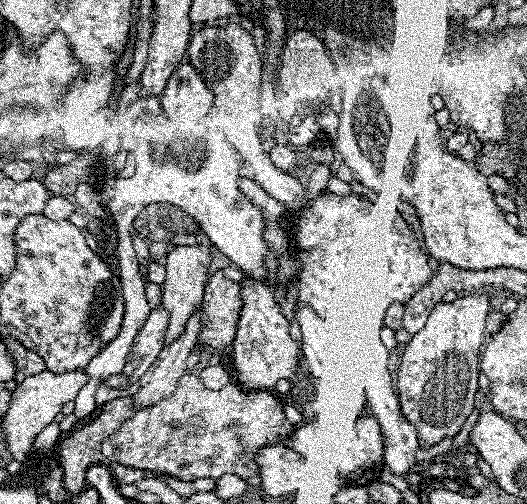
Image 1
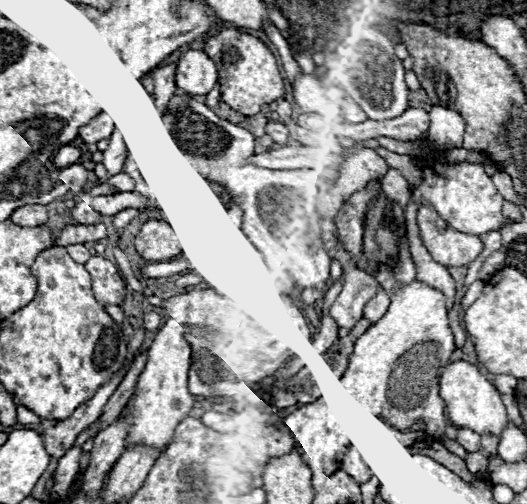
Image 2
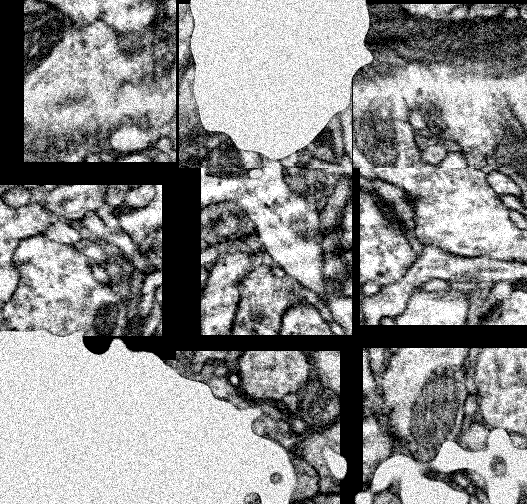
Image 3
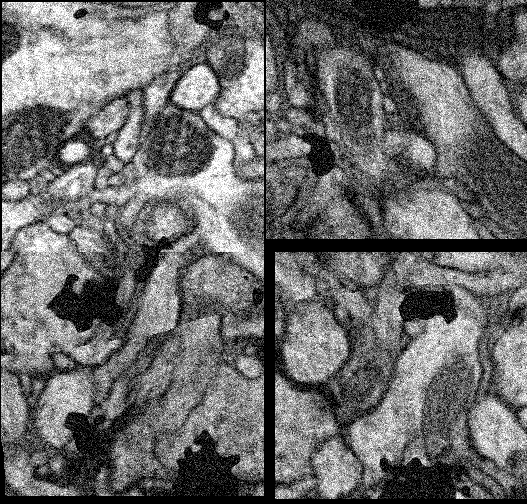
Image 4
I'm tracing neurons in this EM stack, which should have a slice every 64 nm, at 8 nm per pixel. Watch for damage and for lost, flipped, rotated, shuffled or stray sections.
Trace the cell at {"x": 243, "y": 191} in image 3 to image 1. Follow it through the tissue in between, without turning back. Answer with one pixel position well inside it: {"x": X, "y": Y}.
{"x": 177, "y": 163}

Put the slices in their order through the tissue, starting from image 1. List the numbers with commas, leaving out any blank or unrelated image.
1, 3, 4, 2

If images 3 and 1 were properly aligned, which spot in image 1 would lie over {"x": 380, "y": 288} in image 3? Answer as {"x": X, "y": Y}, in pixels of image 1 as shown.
{"x": 403, "y": 304}

